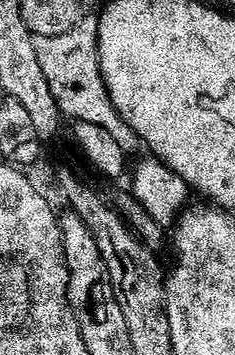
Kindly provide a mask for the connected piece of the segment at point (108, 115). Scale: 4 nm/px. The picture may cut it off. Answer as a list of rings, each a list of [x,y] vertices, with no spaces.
[[[89,18],[84,24],[67,30],[67,34],[36,37],[33,42],[35,54],[62,117],[69,119],[70,116],[70,121],[90,123],[107,130],[121,151],[132,154],[136,148],[142,147],[142,142],[135,130],[131,130],[131,126],[127,126],[123,117],[117,113],[109,91],[105,89],[105,79],[101,77],[101,55],[97,49],[97,26],[98,21]]]

